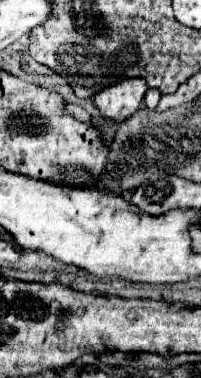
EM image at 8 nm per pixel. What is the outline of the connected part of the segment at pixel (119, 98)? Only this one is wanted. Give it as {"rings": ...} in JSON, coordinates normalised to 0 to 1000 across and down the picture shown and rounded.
{"rings":[[[622,209],[483,246],[463,257],[463,272],[522,315],[602,325],[701,283],[721,246],[731,225],[711,220],[711,209]]]}

